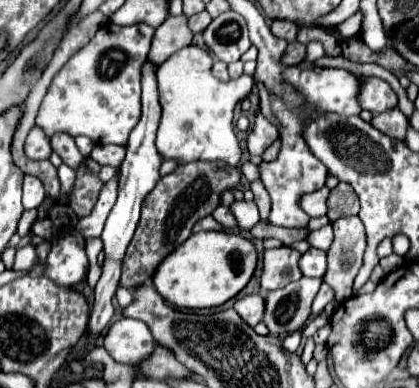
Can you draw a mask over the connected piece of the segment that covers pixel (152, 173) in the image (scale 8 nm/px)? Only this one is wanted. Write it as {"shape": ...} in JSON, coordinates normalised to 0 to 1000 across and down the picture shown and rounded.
{"shape":[[[346,162],[341,168],[341,296],[337,312],[327,317],[327,327],[313,338],[308,348],[308,369],[303,369],[303,399],[298,415],[284,430],[284,513],[274,523],[274,534],[265,539],[255,570],[251,570],[251,590],[241,601],[241,621],[246,621],[246,652],[251,652],[251,678],[246,678],[246,704],[241,719],[232,724],[227,740],[227,781],[222,781],[222,807],[212,822],[212,889],[208,899],[217,899],[227,889],[227,869],[241,858],[241,848],[265,827],[270,817],[270,786],[265,771],[284,740],[284,714],[289,714],[289,683],[298,668],[298,647],[303,631],[322,601],[327,570],[332,570],[332,549],[337,549],[337,528],[346,518],[346,508],[356,503],[356,492],[370,482],[370,472],[379,466],[379,425],[389,420],[384,405],[375,405],[375,384],[370,384],[370,338],[379,322],[379,302],[384,302],[384,276],[379,276],[379,255],[375,255],[375,209],[365,204],[370,188],[370,168]]]}

